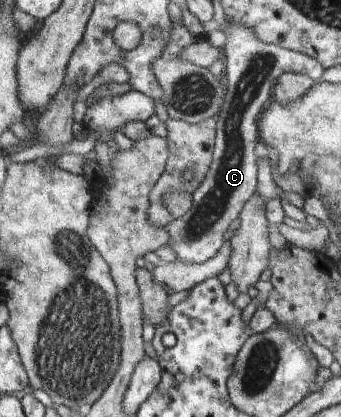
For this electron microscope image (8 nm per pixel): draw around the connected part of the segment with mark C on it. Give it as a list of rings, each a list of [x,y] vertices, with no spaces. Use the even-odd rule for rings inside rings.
[[[228,20],[226,32],[226,43],[223,46],[224,64],[226,66],[227,93],[222,110],[217,117],[217,134],[214,145],[213,163],[203,183],[193,190],[194,206],[180,218],[174,219],[166,228],[170,233],[170,246],[181,261],[192,263],[203,263],[214,258],[220,249],[225,245],[226,232],[230,230],[234,218],[239,218],[242,212],[242,205],[249,200],[249,196],[256,188],[256,156],[254,156],[254,144],[256,140],[256,116],[262,110],[262,102],[270,98],[270,88],[276,84],[277,78],[283,72],[292,71],[308,76],[312,80],[318,80],[323,73],[323,67],[316,58],[296,52],[274,43],[262,42],[249,28],[242,24]]]

